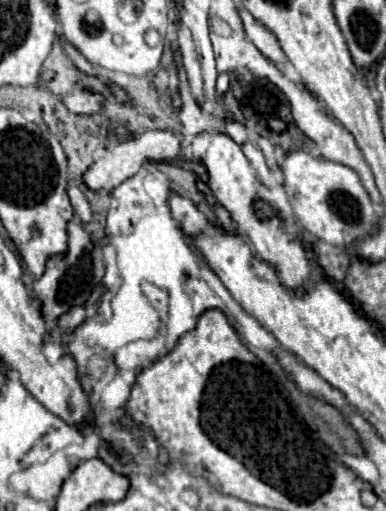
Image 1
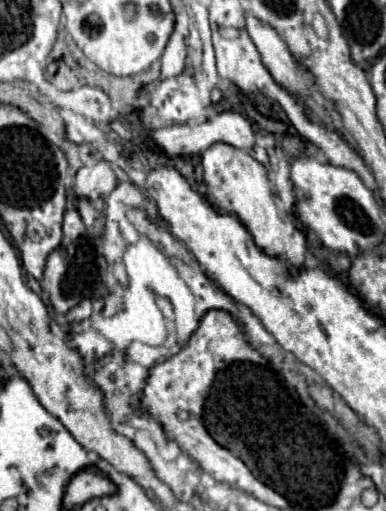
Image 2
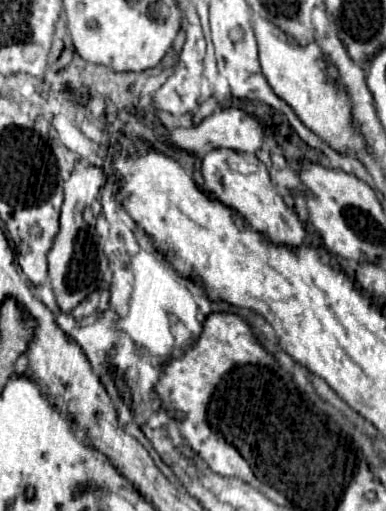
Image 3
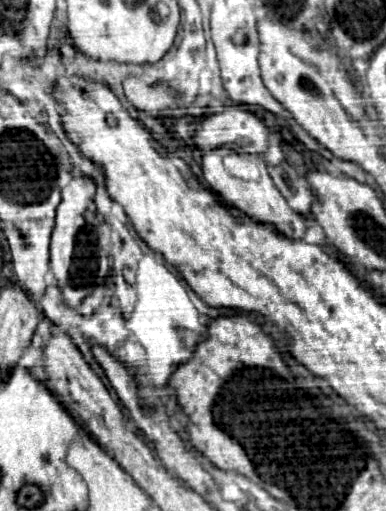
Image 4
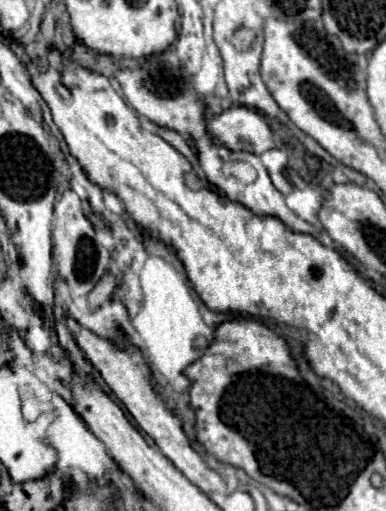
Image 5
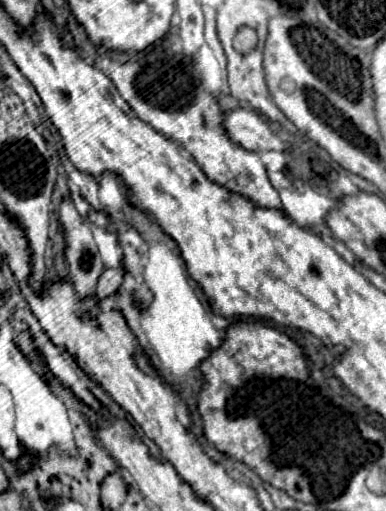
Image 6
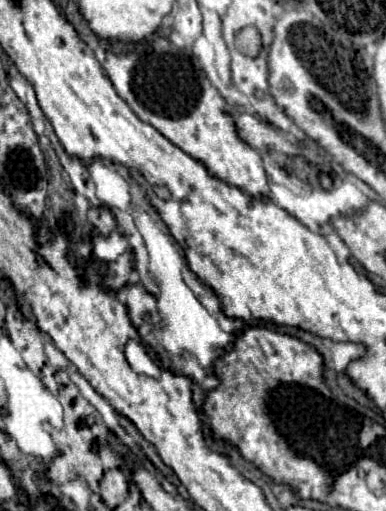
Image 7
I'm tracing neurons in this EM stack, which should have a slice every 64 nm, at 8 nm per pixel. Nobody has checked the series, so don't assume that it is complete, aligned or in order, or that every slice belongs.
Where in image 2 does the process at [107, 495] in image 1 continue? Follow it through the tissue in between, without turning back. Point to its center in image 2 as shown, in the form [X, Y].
[89, 484]

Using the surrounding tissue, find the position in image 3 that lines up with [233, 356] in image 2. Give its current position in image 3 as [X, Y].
[233, 356]

